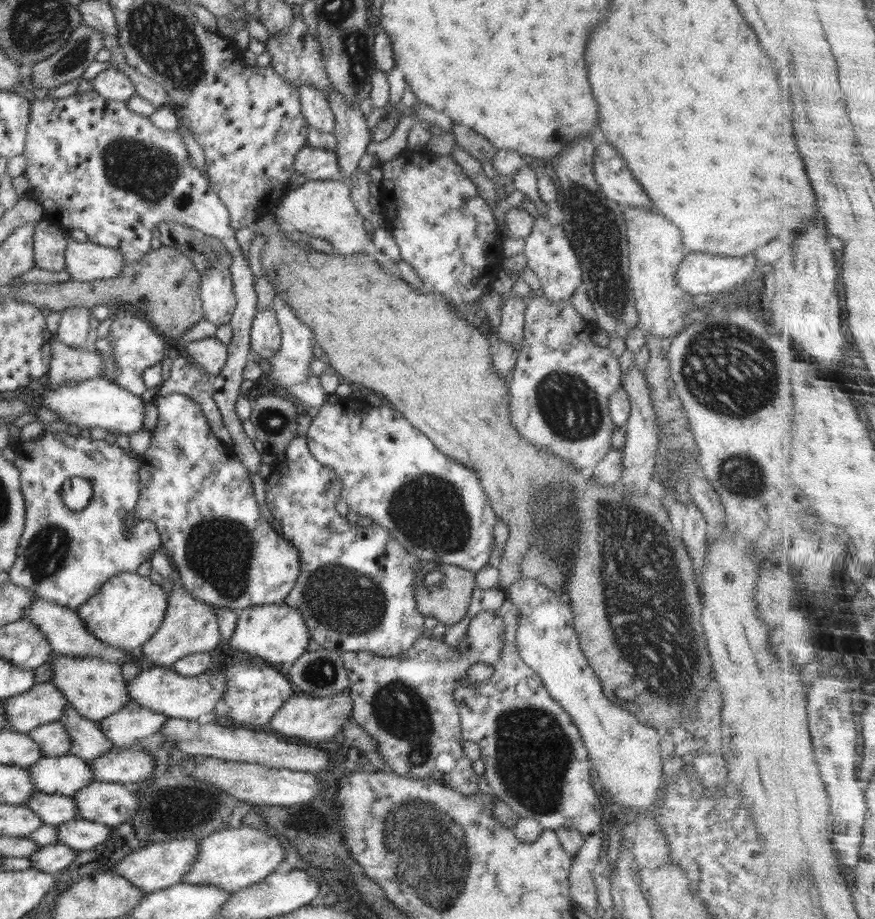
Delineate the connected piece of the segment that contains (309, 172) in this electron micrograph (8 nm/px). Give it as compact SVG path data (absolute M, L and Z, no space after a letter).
M304 145L294 159L294 171L312 180L336 180L340 176L334 151Z

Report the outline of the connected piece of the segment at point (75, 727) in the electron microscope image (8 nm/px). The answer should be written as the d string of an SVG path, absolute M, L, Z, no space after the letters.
M66 707L59 721L65 726L71 740L68 755L90 761L114 747L95 721L80 716L75 708Z

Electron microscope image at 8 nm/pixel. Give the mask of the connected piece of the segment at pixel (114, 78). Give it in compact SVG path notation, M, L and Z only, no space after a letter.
M108 68L100 72L93 80L92 86L94 91L100 94L100 97L108 101L128 102L132 96L136 96L134 84L124 73L117 69Z

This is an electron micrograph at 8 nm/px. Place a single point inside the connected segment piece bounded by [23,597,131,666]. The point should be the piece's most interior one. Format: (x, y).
(62, 627)

